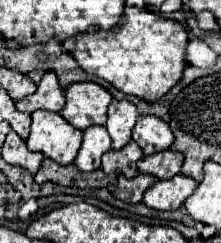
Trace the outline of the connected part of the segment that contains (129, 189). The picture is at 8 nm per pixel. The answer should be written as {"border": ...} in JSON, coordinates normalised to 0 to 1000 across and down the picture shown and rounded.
{"border":[[[624,716],[624,724],[606,724],[606,733],[534,724],[525,757],[498,765],[498,790],[507,790],[507,807],[525,807],[525,815],[552,823],[552,831],[624,840],[624,831],[643,831],[652,790],[661,790],[697,749],[706,749],[706,733],[679,724],[679,716]]]}

